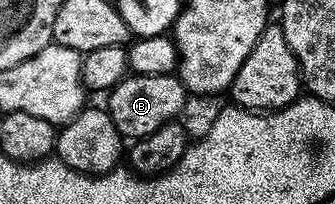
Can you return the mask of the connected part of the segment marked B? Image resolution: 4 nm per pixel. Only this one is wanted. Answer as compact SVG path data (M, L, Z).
M130 73L112 88L105 99L104 110L112 117L112 125L116 125L123 140L133 141L146 139L156 133L160 125L175 122L186 107L188 92L177 74L148 77Z

